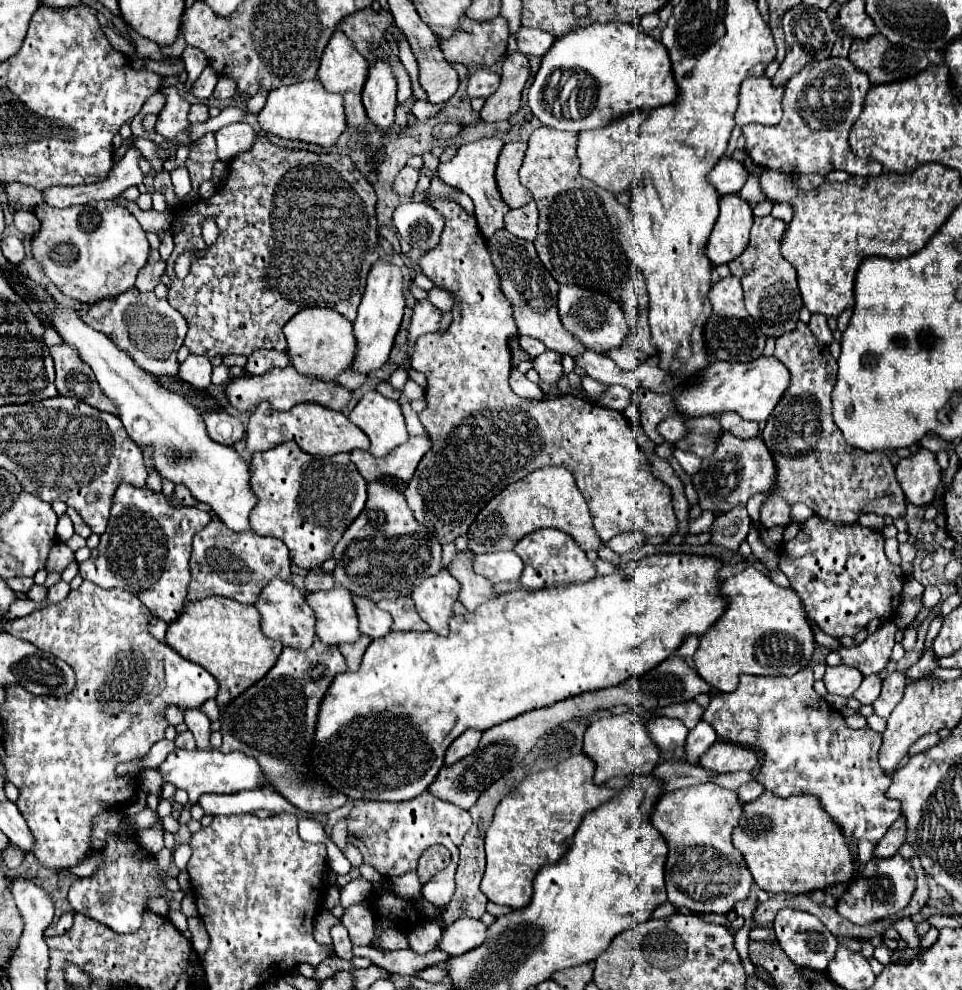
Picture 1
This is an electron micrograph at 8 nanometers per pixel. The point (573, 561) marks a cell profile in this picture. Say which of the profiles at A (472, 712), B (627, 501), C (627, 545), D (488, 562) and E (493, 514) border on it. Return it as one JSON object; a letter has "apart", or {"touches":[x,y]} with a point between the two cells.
{"A":{"touches":[557,583]},"B":"apart","C":"apart","D":{"touches":[522,563]},"E":{"touches":[553,528]}}

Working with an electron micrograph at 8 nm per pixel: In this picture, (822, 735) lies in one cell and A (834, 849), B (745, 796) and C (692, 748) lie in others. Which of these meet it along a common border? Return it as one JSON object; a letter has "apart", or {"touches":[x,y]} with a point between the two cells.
{"A":{"touches":[821,806]},"B":{"touches":[760,783]},"C":{"touches":[712,727]}}

